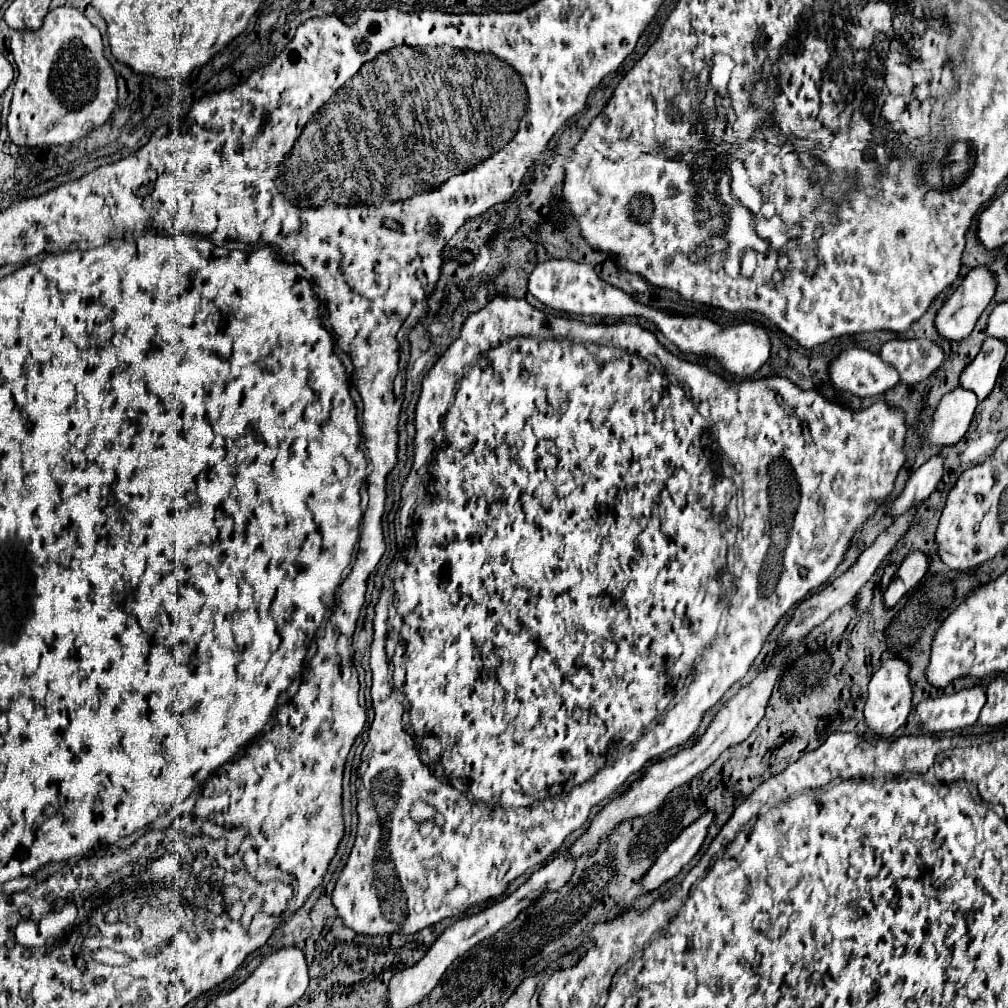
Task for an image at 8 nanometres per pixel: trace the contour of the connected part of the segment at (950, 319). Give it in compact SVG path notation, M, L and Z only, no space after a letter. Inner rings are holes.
M977 267L967 273L957 291L935 315L937 335L947 341L965 339L973 331L979 315L989 305L993 293L995 283L985 267Z

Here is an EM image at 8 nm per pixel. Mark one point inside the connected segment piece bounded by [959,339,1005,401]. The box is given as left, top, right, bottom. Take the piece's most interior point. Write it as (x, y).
(980, 375)

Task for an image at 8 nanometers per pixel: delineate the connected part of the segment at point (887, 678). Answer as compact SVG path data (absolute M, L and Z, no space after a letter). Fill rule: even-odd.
M903 659L885 661L869 681L869 697L865 703L867 725L881 735L893 735L907 719L911 707L911 685L909 685L909 663Z

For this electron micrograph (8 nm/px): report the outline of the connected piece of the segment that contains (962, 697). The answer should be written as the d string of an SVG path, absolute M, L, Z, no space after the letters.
M971 687L961 689L953 695L941 695L937 699L921 701L915 707L915 713L925 729L941 733L975 725L983 705L985 705L985 689Z

